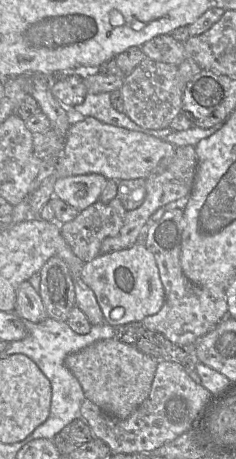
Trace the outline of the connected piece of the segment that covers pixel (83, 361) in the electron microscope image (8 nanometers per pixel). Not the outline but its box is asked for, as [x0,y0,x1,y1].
[64,338,158,419]

